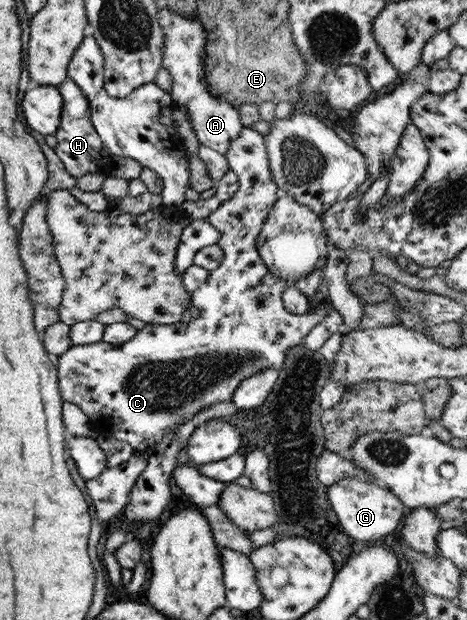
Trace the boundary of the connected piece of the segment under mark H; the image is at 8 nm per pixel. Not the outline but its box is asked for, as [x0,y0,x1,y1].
[54,79,116,180]

